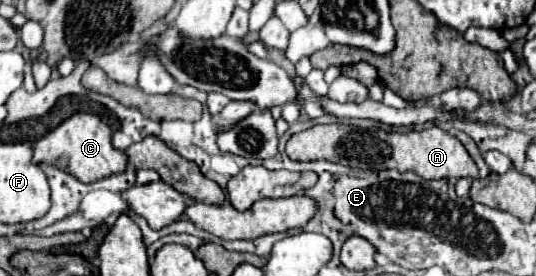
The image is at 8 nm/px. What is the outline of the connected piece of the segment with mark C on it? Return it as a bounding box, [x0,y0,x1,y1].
[32,112,128,184]

